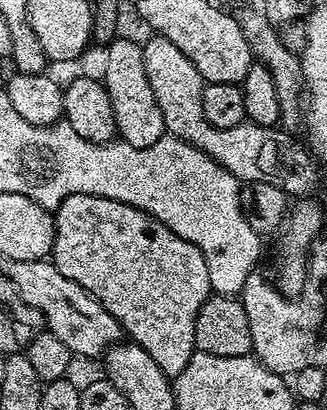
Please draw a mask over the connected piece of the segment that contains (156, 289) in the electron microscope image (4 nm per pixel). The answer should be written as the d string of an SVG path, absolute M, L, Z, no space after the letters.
M70 194L70 198L55 208L54 219L56 233L50 259L55 268L89 292L118 321L127 339L133 344L140 344L169 378L182 374L182 370L186 370L186 362L190 362L196 351L194 326L198 310L202 310L209 296L213 295L210 270L206 266L206 258L202 258L202 249L186 238L178 238L174 230L158 222L158 218L149 212L114 198Z

